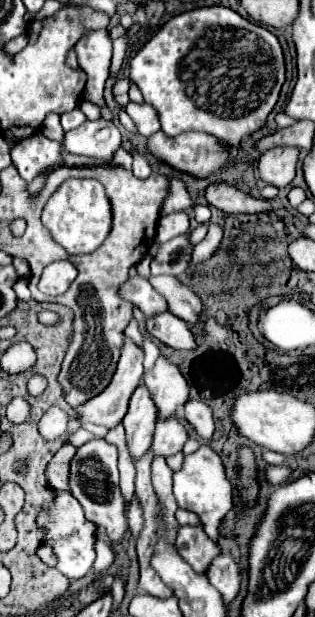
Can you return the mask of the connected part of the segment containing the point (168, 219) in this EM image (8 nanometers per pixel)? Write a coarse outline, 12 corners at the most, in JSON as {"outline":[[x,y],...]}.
{"outline":[[186,213],[160,217],[156,239],[186,235],[190,221]]}

